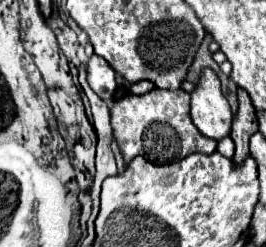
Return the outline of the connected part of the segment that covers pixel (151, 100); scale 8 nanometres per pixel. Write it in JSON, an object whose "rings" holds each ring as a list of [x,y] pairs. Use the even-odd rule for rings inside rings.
{"rings":[[[154,88],[142,96],[126,94],[112,102],[110,122],[126,164],[130,164],[130,160],[134,160],[136,156],[144,156],[152,164],[170,164],[194,152],[212,154],[216,150],[216,142],[202,136],[198,128],[194,128],[194,122],[190,120],[190,94],[180,88]]]}

